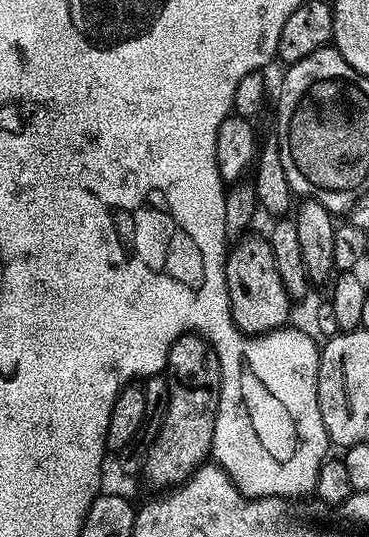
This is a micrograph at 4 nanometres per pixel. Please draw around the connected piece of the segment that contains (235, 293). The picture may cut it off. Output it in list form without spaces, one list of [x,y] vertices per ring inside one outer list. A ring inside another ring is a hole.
[[[242,235],[238,241],[229,246],[226,254],[226,286],[230,300],[230,314],[244,332],[247,334],[269,333],[273,329],[281,328],[287,324],[290,317],[292,302],[290,296],[284,291],[284,283],[280,279],[280,271],[276,267],[276,255],[272,255],[272,247],[265,236],[248,237]]]

